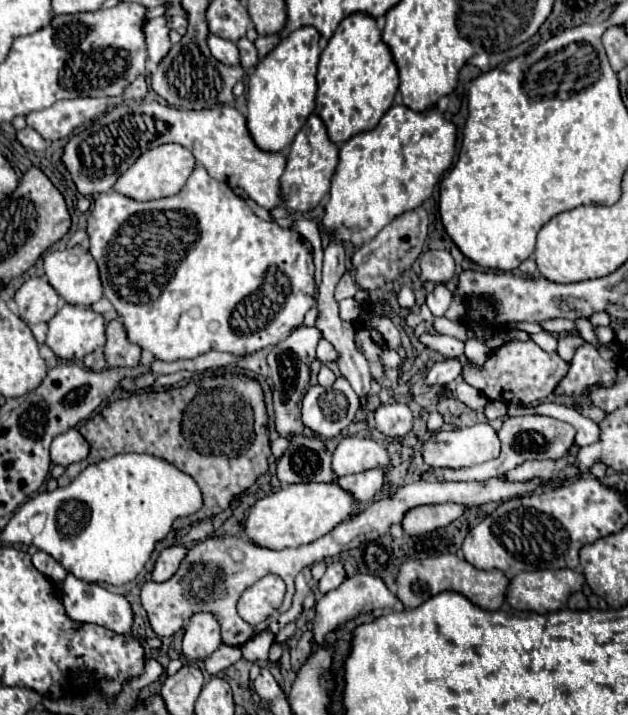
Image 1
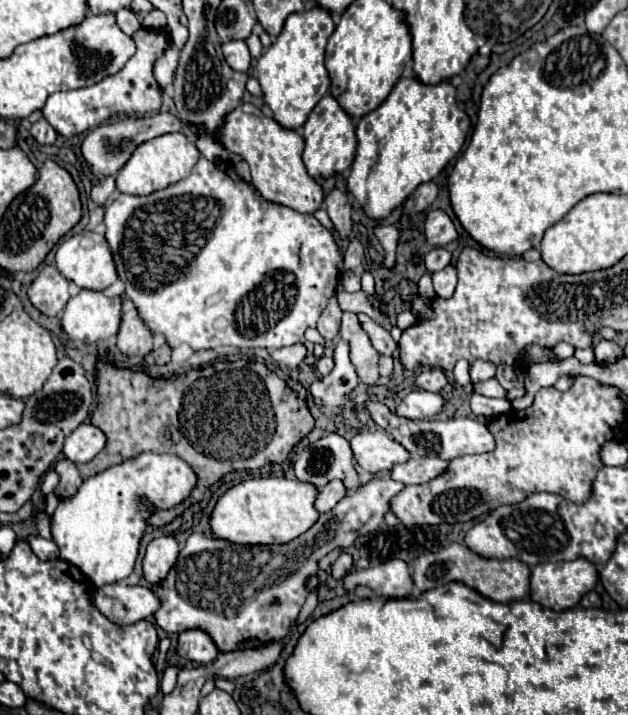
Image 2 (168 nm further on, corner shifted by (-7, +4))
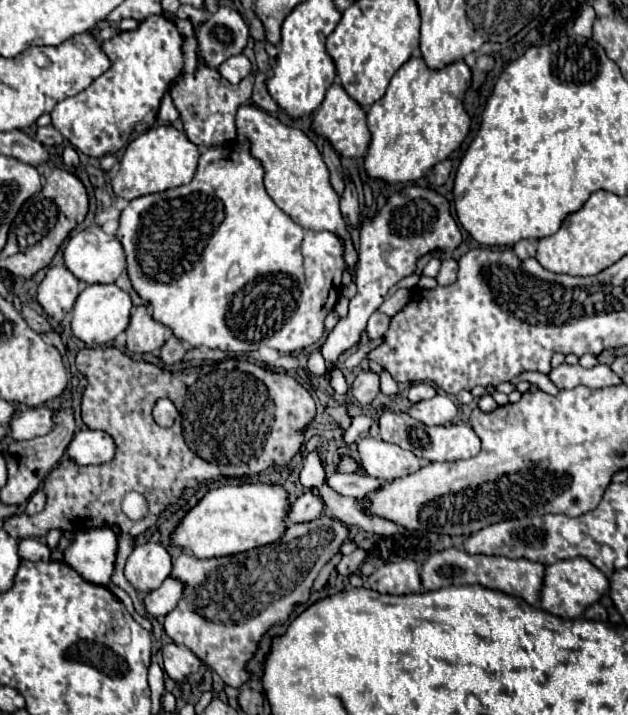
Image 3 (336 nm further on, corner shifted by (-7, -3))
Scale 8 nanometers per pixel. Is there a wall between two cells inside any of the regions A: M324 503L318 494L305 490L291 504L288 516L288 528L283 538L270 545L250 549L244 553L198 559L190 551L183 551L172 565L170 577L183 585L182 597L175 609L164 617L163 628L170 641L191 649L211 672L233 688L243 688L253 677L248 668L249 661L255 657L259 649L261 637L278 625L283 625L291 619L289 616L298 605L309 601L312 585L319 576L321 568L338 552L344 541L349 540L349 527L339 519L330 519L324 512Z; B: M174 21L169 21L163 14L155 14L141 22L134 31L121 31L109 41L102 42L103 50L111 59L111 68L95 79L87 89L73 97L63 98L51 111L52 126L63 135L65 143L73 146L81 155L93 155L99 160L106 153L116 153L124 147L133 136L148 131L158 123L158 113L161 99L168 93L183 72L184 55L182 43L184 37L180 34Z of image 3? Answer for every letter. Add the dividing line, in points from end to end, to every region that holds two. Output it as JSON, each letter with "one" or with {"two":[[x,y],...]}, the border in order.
{"A":{"two":[[322,514],[313,520],[289,523]]},"B":"one"}

